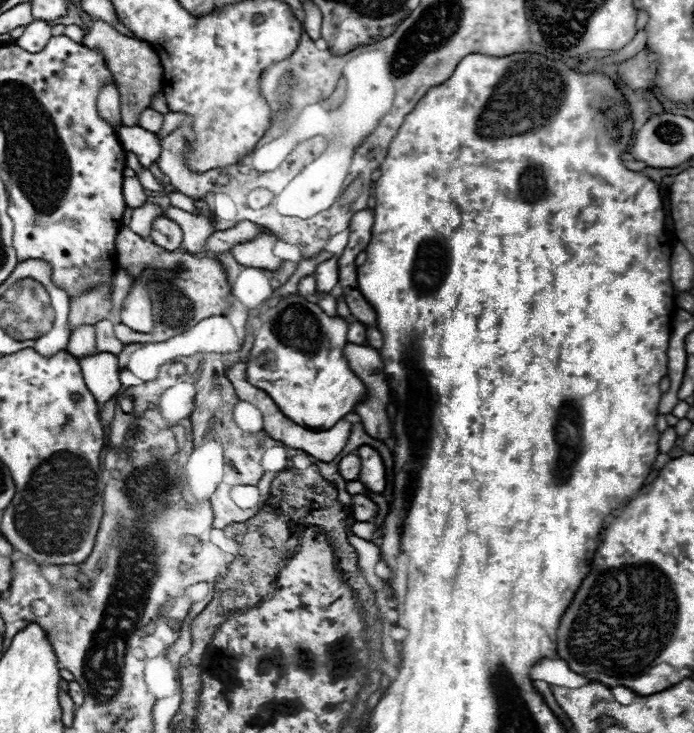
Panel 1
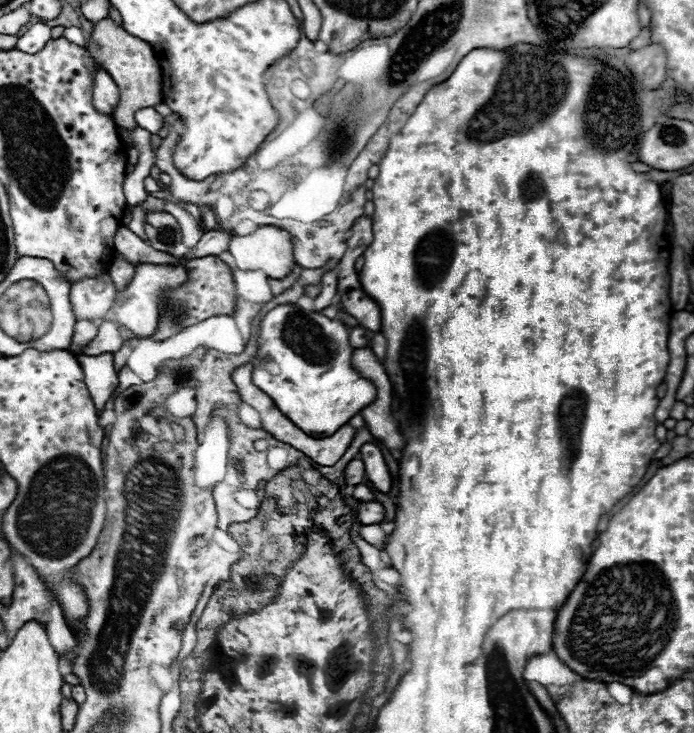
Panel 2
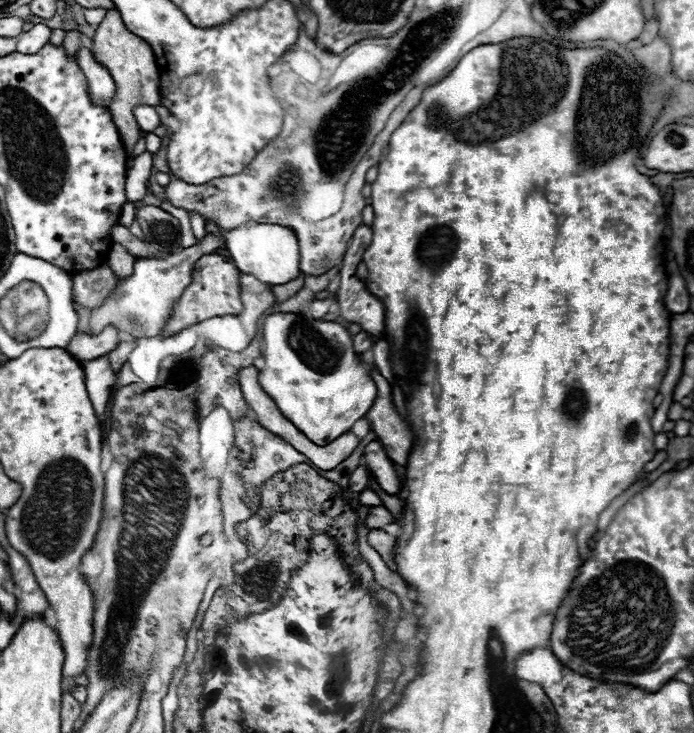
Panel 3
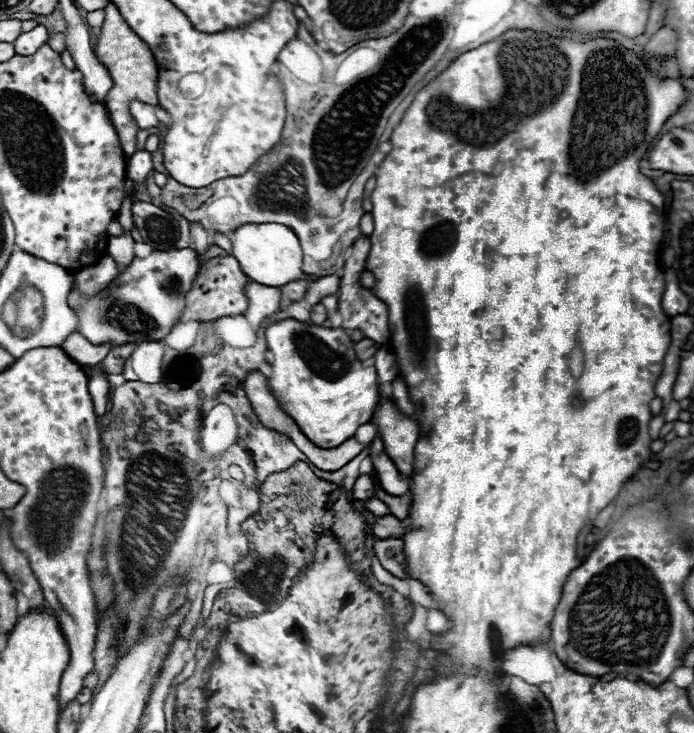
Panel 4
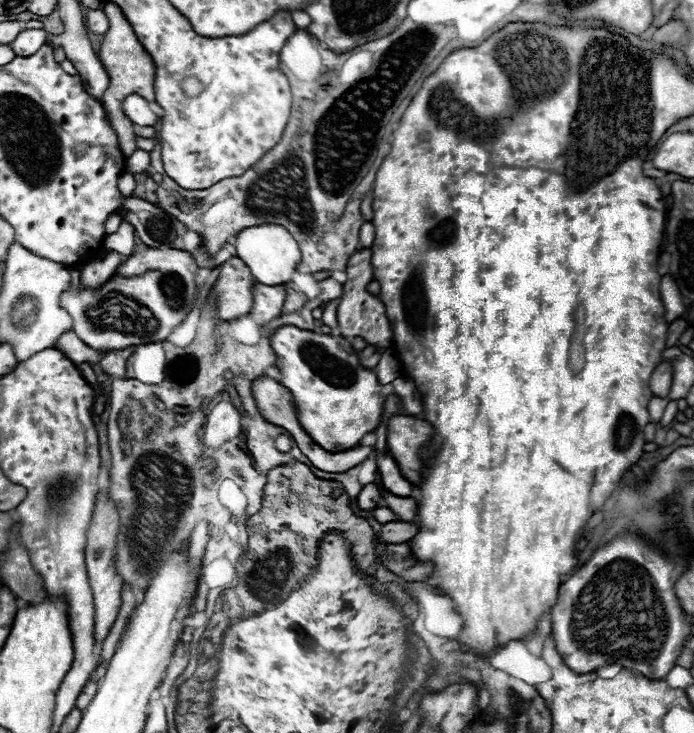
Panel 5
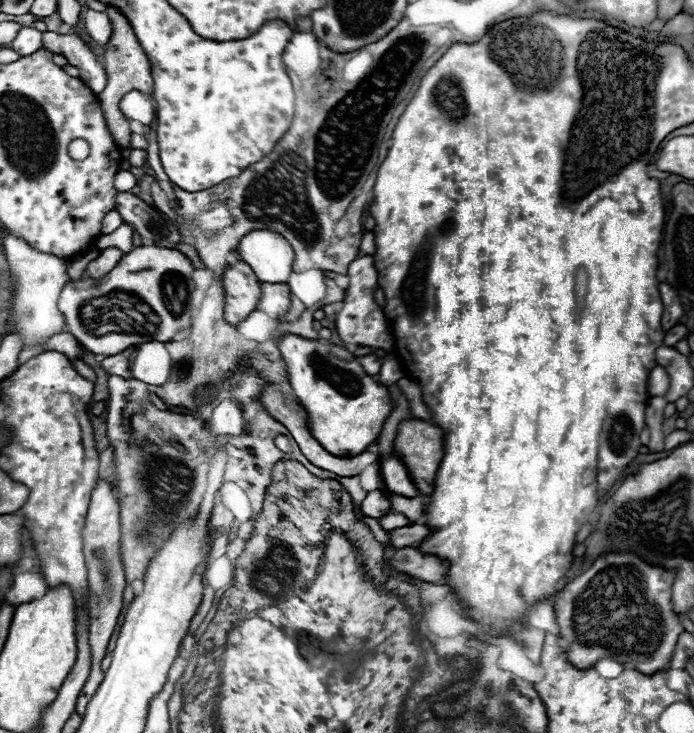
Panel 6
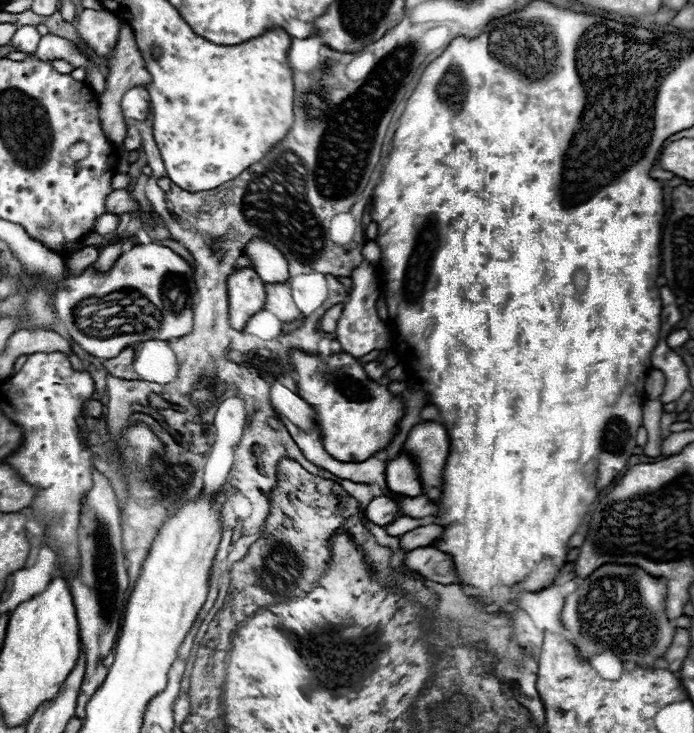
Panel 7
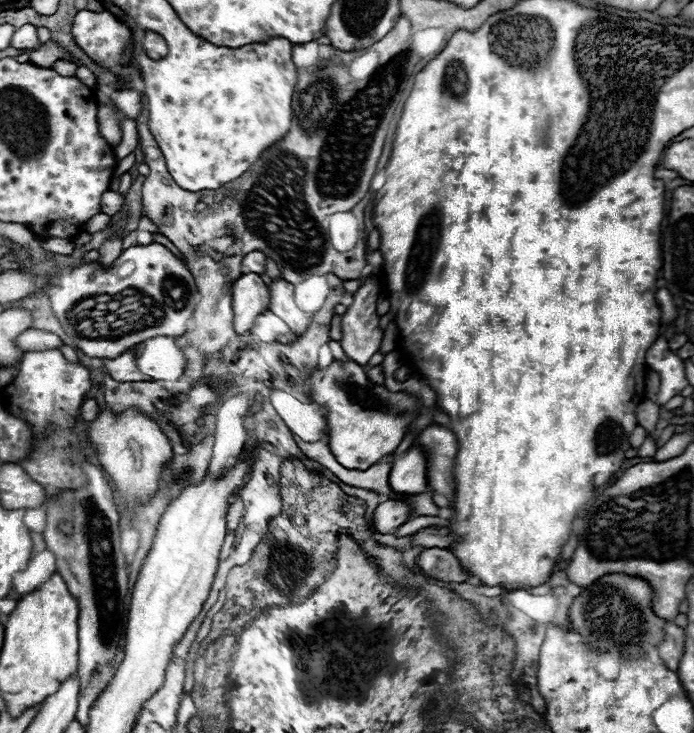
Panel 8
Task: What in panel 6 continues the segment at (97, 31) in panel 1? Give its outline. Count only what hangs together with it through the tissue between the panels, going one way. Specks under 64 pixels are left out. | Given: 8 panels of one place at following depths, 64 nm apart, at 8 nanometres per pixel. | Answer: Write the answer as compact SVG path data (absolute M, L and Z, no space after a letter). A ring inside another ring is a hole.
M106 6L106 14L112 20L112 36L110 36L110 42L106 44L106 50L104 50L104 70L108 74L108 84L106 84L104 92L98 94L98 100L100 100L100 106L104 110L106 126L112 132L116 144L122 150L130 150L132 130L130 130L128 118L120 110L120 100L130 90L140 90L144 94L152 92L152 84L154 84L152 82L152 66L150 66L150 60L146 58L146 52L142 50L142 46L134 38L134 30L132 30L130 22L126 22L126 18L122 18L122 14L118 10L114 10L114 6Z

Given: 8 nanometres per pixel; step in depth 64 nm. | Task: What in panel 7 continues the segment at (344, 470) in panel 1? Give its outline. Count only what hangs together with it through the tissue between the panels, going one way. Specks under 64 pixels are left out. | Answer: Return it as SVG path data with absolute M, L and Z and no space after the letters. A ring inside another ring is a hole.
M376 496L376 498L372 498L370 504L364 510L364 516L368 520L372 520L374 524L382 526L382 528L388 522L392 522L396 518L396 514L398 514L398 504L392 498L388 498L388 496Z

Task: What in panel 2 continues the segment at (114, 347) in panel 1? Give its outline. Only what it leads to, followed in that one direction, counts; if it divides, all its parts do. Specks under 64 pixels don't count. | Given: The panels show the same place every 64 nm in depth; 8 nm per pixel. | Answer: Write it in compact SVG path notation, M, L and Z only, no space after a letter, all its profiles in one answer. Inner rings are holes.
M104 320L98 324L98 336L82 350L82 354L86 356L98 356L104 352L118 352L122 346L122 338L118 334L118 328L114 322Z

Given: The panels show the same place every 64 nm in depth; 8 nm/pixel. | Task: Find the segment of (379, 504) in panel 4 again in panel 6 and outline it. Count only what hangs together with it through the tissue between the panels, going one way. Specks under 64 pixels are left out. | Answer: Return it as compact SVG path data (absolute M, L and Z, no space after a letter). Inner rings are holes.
M390 512L390 514L384 514L382 518L378 518L378 522L380 522L380 526L382 526L384 530L402 528L402 526L408 526L408 524L412 524L412 522L408 522L408 518L404 518L402 514L394 514L394 512Z

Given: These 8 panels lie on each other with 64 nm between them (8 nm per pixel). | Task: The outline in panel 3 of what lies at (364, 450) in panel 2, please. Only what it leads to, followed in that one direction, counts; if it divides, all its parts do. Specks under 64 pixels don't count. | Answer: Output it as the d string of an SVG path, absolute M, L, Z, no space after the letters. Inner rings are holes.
M378 440L370 442L366 448L364 448L364 460L366 460L366 468L370 472L370 476L378 482L378 486L388 492L388 494L396 494L400 492L402 484L396 476L396 470L390 462L390 458L386 456L382 444Z

